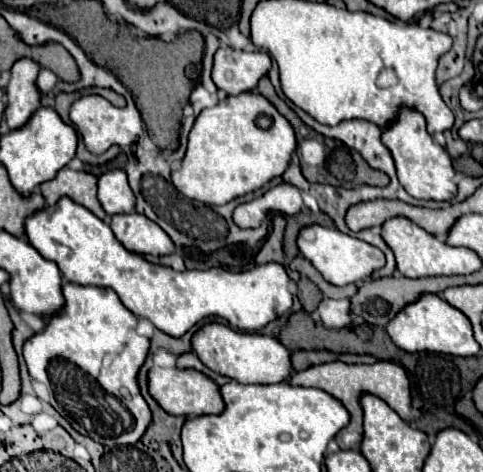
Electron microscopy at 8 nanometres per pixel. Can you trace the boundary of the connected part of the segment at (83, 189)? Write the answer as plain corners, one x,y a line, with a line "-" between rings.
65,166
61,168
61,172
57,172
53,180
41,184
39,188
41,194
45,196
47,206
53,206
61,196
69,196
71,200
93,212
97,218
109,222
109,216
103,212
97,200
97,178
89,172
77,172

